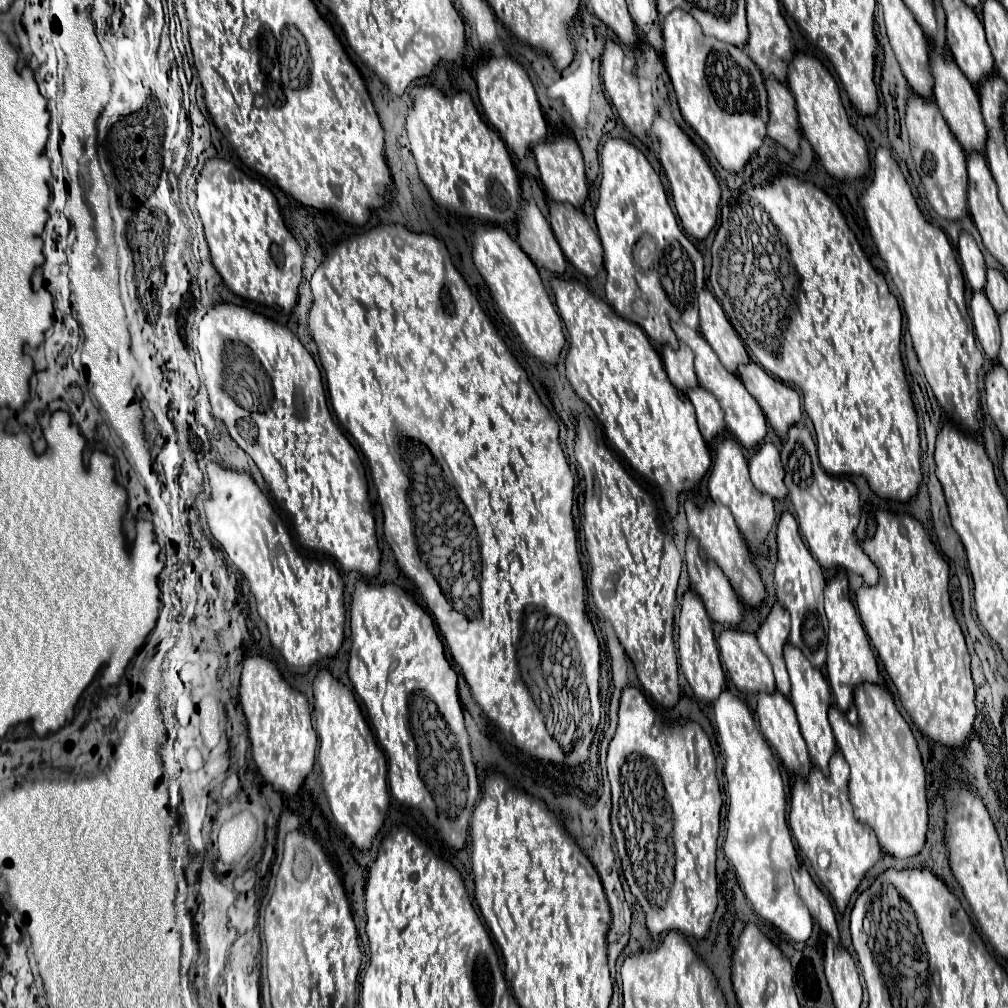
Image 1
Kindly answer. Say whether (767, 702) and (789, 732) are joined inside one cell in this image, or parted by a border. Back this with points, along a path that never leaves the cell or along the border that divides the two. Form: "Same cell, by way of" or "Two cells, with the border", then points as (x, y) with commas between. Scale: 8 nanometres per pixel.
Same cell, by way of (784, 729)

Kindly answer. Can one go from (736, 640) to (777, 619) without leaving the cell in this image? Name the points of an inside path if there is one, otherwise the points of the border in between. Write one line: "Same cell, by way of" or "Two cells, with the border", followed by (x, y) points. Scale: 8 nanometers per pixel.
Two cells, with the border (756, 634), (762, 651), (768, 656), (768, 659), (770, 659), (770, 661), (772, 662), (777, 690)

